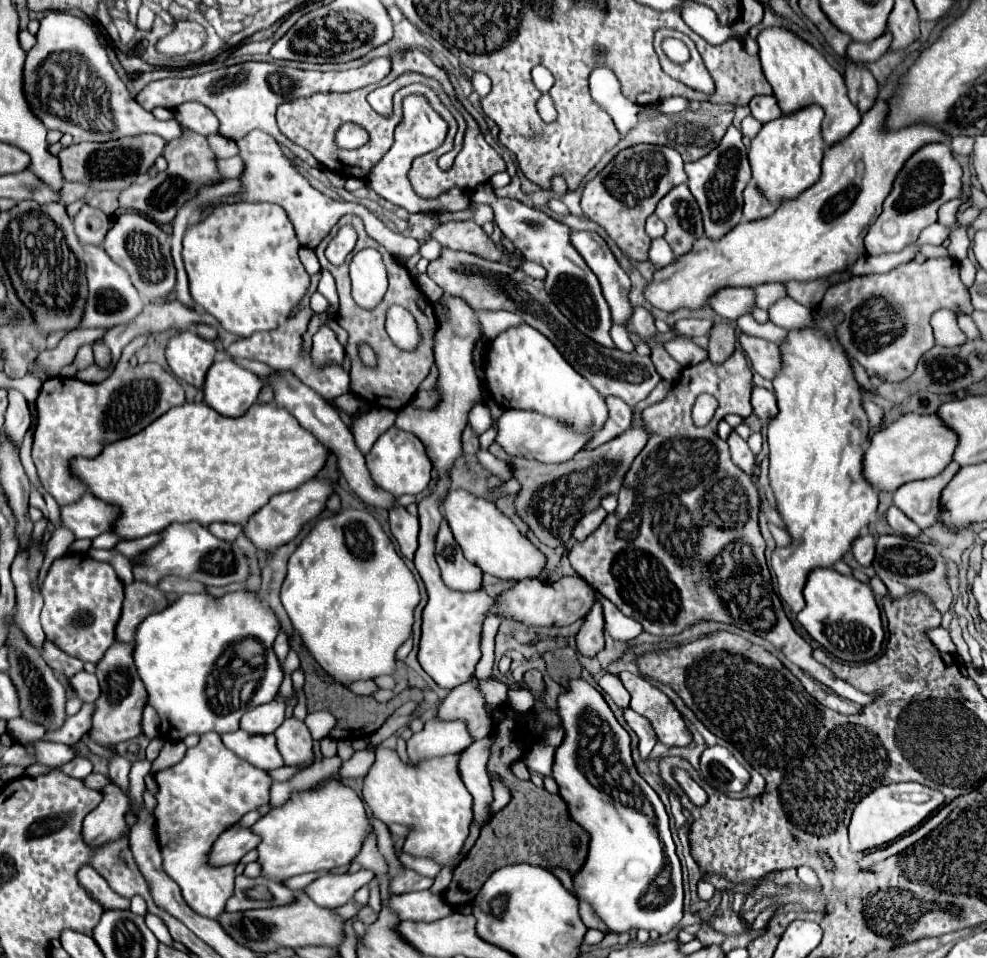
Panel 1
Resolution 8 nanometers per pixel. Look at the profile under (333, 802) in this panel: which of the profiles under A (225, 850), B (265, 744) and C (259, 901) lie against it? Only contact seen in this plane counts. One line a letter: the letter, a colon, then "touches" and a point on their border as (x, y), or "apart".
A: touches (257, 834)
B: apart
C: touches (272, 880)

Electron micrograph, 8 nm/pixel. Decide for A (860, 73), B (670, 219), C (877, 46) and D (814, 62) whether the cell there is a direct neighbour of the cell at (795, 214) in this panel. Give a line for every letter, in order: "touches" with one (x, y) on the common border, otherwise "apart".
A: touches (870, 108)
B: touches (692, 246)
C: apart
D: touches (848, 134)

